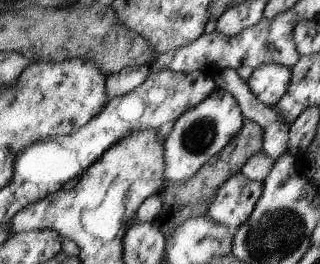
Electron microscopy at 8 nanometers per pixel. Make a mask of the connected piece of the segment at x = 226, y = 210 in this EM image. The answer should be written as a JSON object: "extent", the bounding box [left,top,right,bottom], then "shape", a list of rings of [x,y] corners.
{"extent":[206,173,263,234],"shape":[[[244,173],[232,175],[208,204],[206,214],[227,226],[234,234],[251,218],[252,211],[263,196],[263,182],[250,180]]]}

